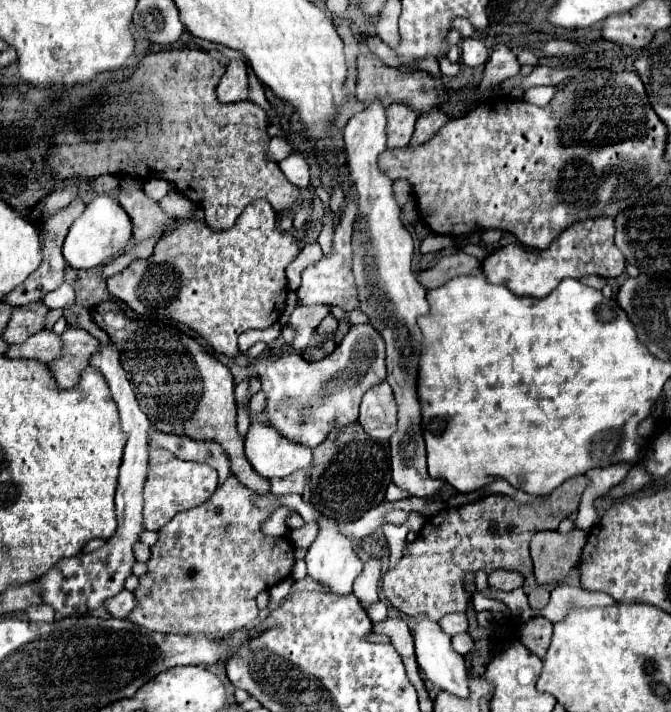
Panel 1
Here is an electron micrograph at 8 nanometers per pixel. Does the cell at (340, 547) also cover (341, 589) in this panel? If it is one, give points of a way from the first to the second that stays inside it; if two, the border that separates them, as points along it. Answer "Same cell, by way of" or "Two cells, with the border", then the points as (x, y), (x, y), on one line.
Same cell, by way of (335, 568)

